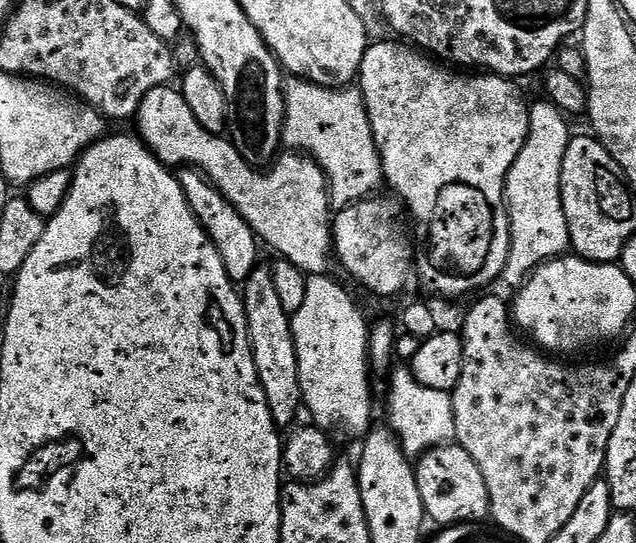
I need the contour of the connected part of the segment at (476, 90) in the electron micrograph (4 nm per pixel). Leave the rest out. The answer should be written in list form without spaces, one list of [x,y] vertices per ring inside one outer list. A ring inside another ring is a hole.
[[[374,42],[369,45],[362,59],[362,65],[358,71],[358,78],[356,81],[357,87],[362,89],[362,97],[366,103],[366,109],[368,110],[368,122],[372,126],[372,134],[374,135],[374,141],[378,147],[378,153],[382,159],[382,174],[385,180],[385,183],[390,184],[389,191],[393,193],[399,201],[404,202],[405,211],[408,213],[409,219],[410,216],[414,219],[414,228],[412,224],[412,243],[414,246],[414,266],[416,269],[417,279],[420,281],[422,279],[422,284],[430,292],[435,292],[438,296],[466,296],[469,292],[478,292],[481,293],[483,290],[481,288],[486,288],[489,286],[493,280],[497,281],[501,277],[504,266],[508,262],[508,254],[510,253],[510,215],[506,209],[506,175],[510,172],[510,167],[512,162],[516,162],[516,158],[520,154],[520,150],[524,146],[524,142],[528,138],[528,130],[530,129],[530,104],[528,100],[525,100],[522,97],[522,92],[517,88],[515,81],[513,79],[507,78],[505,76],[496,76],[493,74],[463,74],[458,70],[451,70],[449,67],[443,66],[437,59],[431,58],[429,55],[423,54],[419,49],[411,46],[406,42],[394,42],[398,44],[386,44],[387,42]]]

